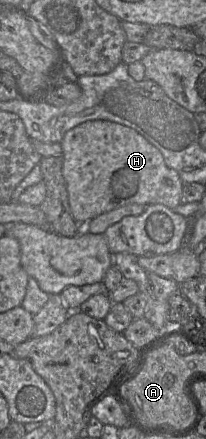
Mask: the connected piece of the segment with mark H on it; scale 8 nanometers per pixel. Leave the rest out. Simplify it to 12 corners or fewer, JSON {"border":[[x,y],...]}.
{"border":[[87,121],[60,143],[82,227],[128,204],[180,204],[183,182],[133,128]]}

